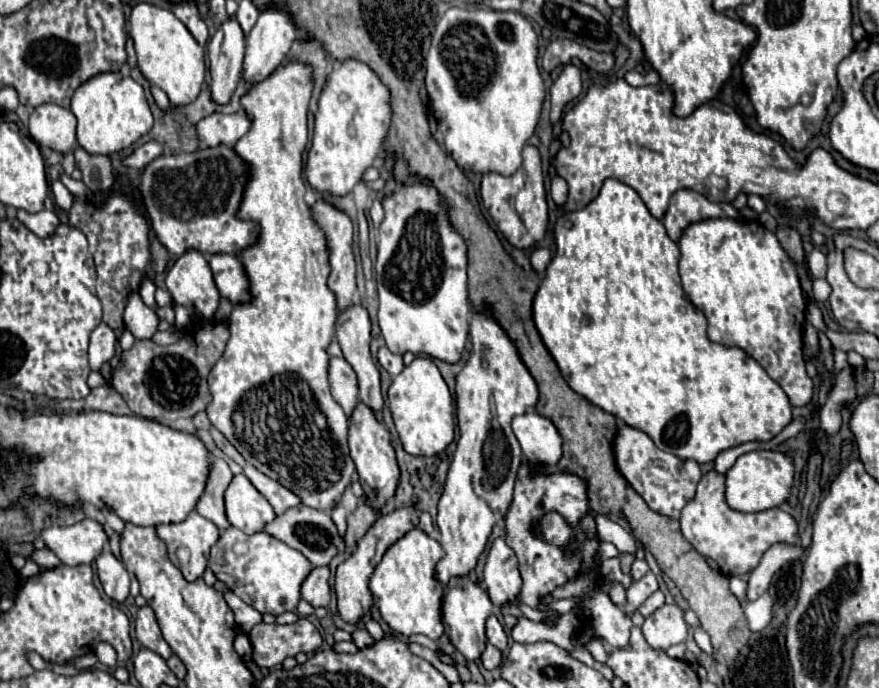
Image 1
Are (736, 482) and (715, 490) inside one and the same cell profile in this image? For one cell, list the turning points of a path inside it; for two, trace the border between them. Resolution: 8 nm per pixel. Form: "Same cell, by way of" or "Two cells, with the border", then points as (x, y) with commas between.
Two cells, with the border (725, 474), (725, 498), (727, 504), (733, 510), (738, 510), (739, 512), (762, 512), (769, 510), (769, 508), (780, 507)

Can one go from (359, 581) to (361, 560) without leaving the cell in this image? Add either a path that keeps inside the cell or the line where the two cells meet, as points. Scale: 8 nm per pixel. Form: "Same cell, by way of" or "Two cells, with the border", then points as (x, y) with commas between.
Same cell, by way of (360, 571)

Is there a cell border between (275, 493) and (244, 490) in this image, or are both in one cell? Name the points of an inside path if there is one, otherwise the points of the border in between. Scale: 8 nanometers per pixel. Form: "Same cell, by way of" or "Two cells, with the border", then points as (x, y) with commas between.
Two cells, with the border (240, 471), (265, 496), (278, 515)

